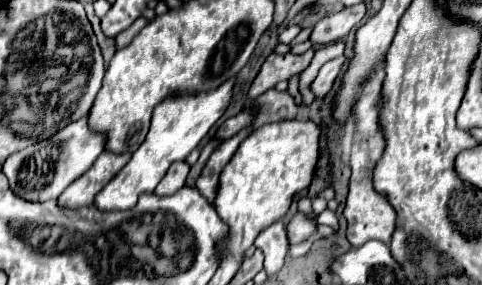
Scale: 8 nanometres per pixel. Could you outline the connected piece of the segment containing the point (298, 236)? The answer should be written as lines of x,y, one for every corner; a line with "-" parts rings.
296,211
294,217
290,219
286,231
288,231
288,241
290,241
290,245
302,243
302,241
306,241
306,239
316,231
316,221
310,219
306,213

